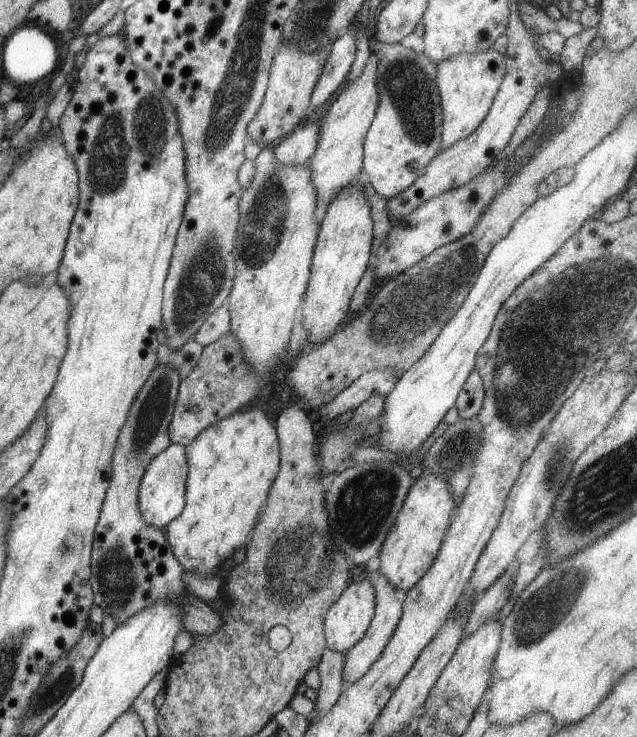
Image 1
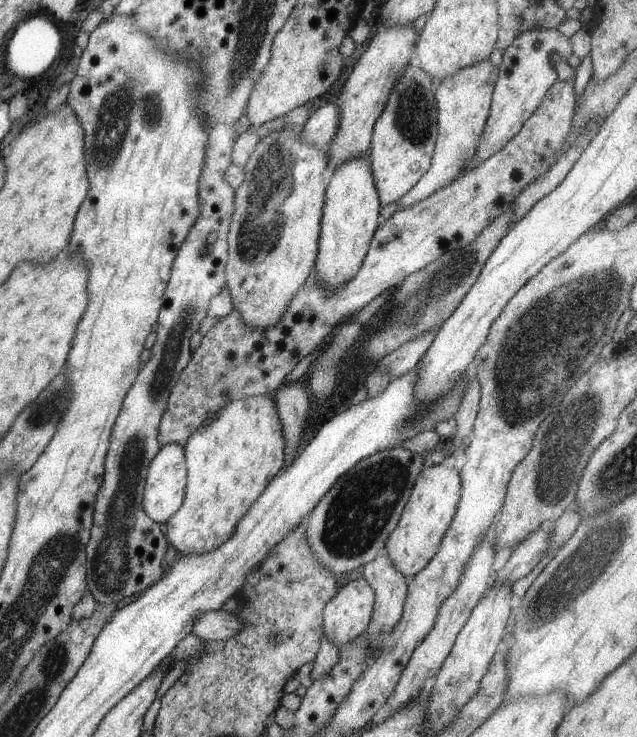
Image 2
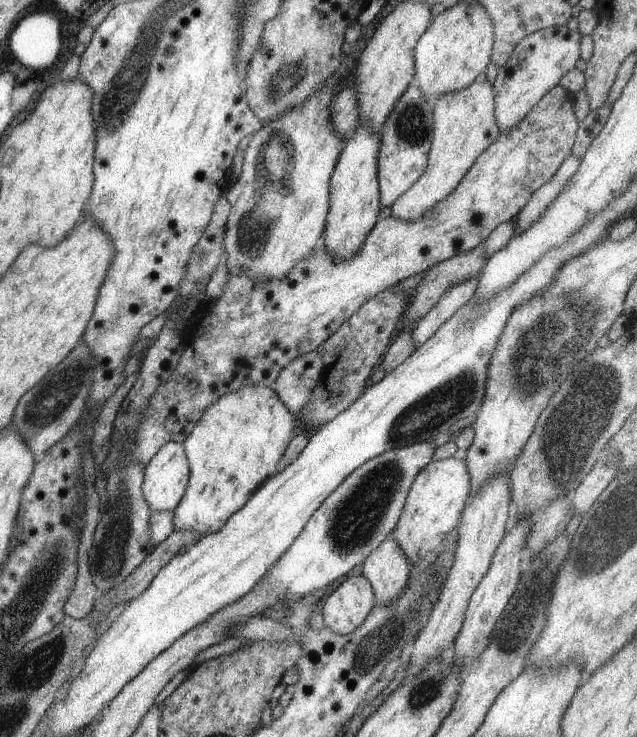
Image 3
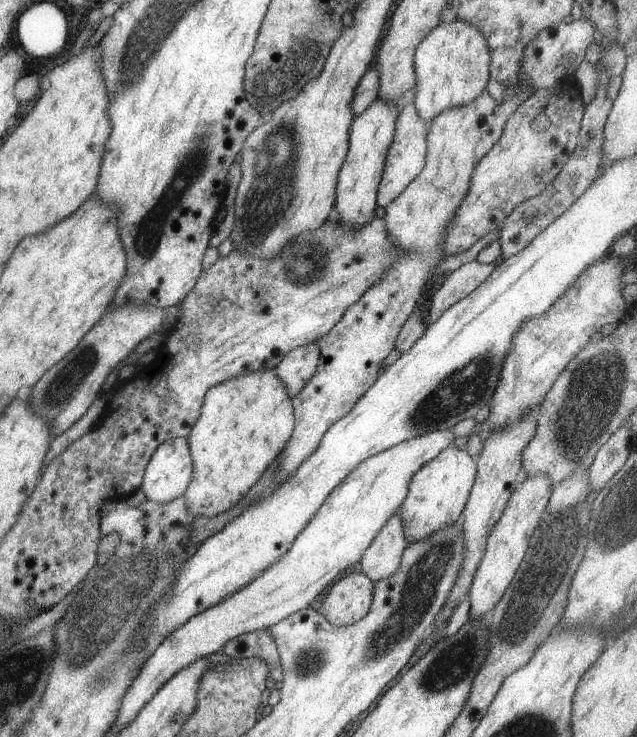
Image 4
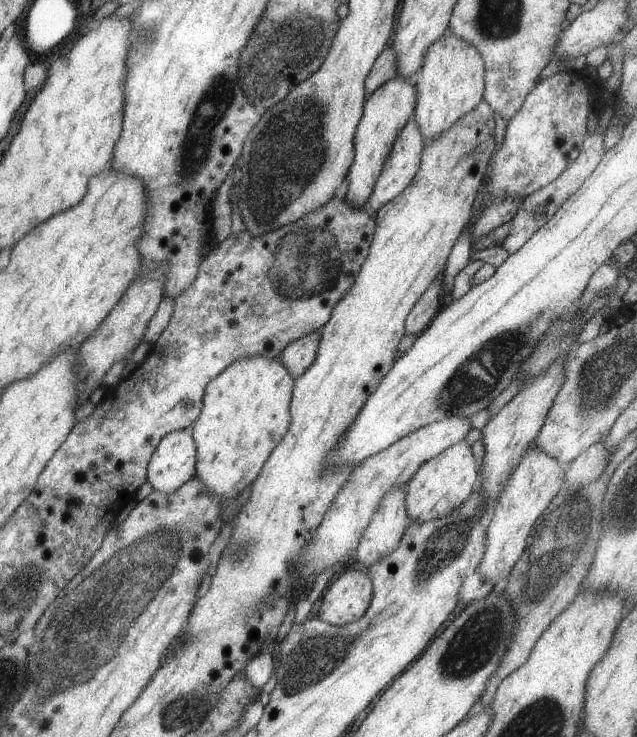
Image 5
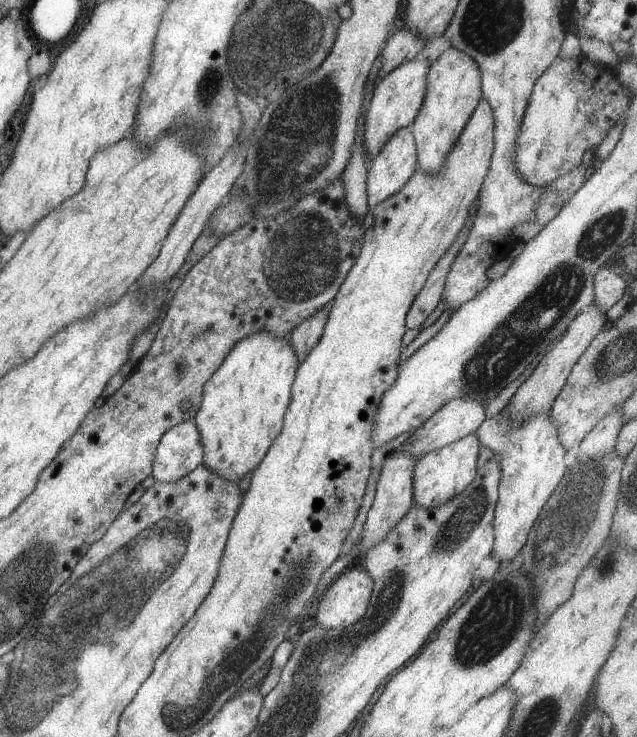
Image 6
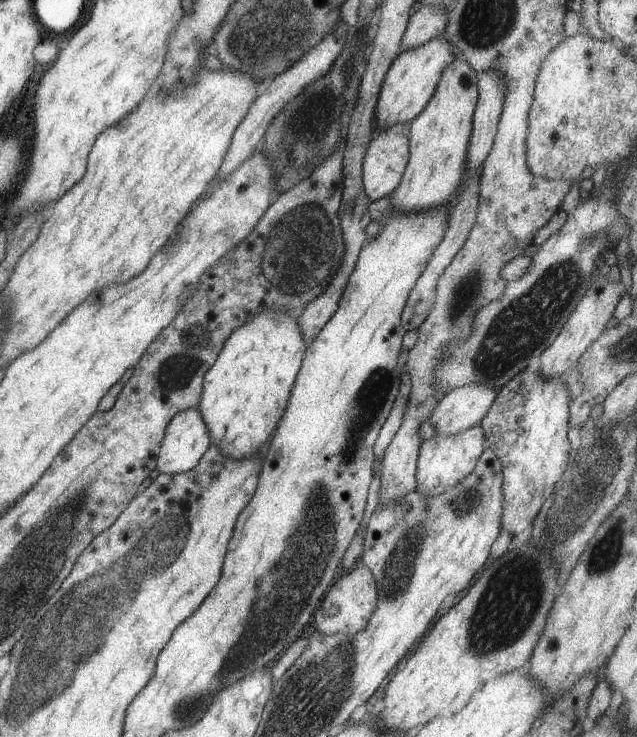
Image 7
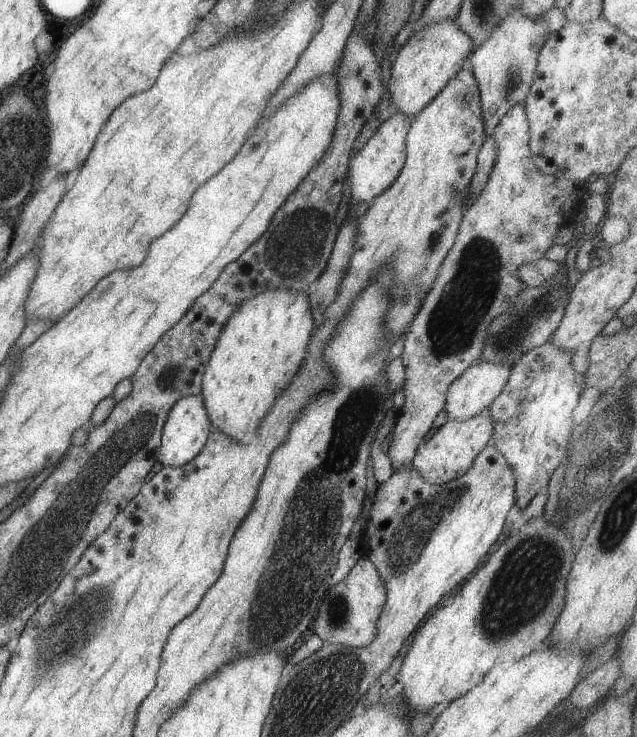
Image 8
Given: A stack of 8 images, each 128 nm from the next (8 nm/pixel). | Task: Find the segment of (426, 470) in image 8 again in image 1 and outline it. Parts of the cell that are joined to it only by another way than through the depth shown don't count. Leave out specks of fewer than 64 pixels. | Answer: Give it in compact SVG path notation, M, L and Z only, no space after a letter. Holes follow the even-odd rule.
M435 474L432 476L426 475L422 476L420 480L416 480L414 484L411 484L400 512L397 514L392 528L387 532L386 538L377 554L379 558L379 573L384 575L401 595L406 594L432 566L442 543L447 537L454 515L454 508L455 502L453 501L451 487L444 479L438 478Z

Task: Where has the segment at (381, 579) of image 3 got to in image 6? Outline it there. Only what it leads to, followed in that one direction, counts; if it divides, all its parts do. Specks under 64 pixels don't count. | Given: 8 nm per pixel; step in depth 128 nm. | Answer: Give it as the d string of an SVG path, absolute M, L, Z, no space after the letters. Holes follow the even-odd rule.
M393 450L385 456L379 480L376 483L375 499L372 502L357 546L358 554L365 555L374 545L383 541L404 515L413 507L413 470L416 459L407 451Z

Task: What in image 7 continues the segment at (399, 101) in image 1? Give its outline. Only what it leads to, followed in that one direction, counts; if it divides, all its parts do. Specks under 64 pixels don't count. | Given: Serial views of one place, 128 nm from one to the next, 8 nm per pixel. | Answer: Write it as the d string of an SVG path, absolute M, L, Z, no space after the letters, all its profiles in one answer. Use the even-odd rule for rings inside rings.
M400 123L392 125L387 129L384 129L377 133L377 137L370 142L367 153L363 160L363 187L370 202L391 196L392 192L396 190L396 187L402 180L404 171L406 170L410 149L409 149L409 126L410 123Z

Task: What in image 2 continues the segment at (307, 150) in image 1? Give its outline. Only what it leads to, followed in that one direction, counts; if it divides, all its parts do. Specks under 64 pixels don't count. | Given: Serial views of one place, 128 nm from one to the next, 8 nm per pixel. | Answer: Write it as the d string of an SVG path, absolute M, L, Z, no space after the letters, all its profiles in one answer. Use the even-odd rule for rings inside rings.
M323 104L303 124L301 138L309 145L326 149L336 134L340 113L338 105Z

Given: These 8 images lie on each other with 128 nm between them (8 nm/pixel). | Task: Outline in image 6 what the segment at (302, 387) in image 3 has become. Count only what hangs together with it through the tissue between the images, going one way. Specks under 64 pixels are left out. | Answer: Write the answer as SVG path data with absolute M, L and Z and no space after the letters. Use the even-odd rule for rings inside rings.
M329 306L320 309L315 315L301 322L288 336L288 342L295 351L299 362L310 354L310 351L316 346L323 333L329 313Z

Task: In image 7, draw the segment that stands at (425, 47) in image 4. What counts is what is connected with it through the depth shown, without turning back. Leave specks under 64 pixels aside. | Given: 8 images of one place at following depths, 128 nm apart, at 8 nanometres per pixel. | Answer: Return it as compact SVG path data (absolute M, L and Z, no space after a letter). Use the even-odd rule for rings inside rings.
M459 58L452 59L441 72L439 85L424 107L424 110L413 118L409 126L409 161L400 184L392 192L392 209L397 213L417 213L432 210L436 207L452 206L452 198L458 194L459 184L467 163L468 143L473 129L473 114L479 97L477 72Z

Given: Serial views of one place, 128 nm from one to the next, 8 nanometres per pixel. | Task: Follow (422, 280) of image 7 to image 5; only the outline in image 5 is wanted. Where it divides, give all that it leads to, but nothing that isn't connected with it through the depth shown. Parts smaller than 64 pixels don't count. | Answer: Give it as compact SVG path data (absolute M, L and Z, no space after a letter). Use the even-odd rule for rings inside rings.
M443 274L437 277L435 281L424 291L424 294L417 300L412 307L410 314L405 320L405 335L412 334L418 336L426 330L431 324L432 318L441 307L440 290L442 289Z

